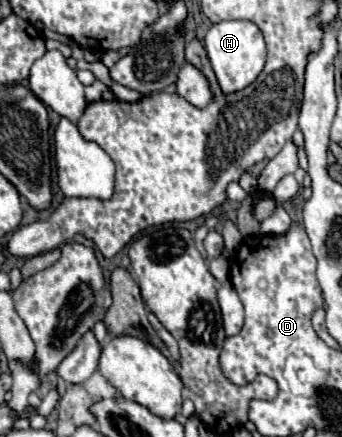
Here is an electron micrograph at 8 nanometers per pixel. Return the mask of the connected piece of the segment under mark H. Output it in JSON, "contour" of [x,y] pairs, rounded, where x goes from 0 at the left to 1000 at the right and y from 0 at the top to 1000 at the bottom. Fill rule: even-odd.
{"contour":[[[643,48],[602,76],[602,117],[649,199],[649,213],[684,213],[725,199],[772,158],[778,103],[760,66],[737,48]]]}

